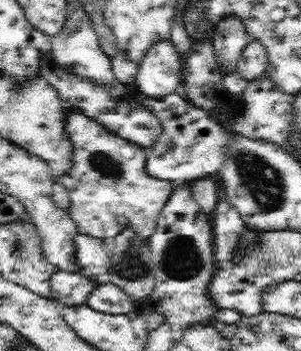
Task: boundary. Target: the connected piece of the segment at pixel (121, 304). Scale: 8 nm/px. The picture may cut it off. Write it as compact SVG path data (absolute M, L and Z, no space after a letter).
M107 280L93 288L86 305L96 312L106 314L126 314L137 308L137 305L120 287Z

